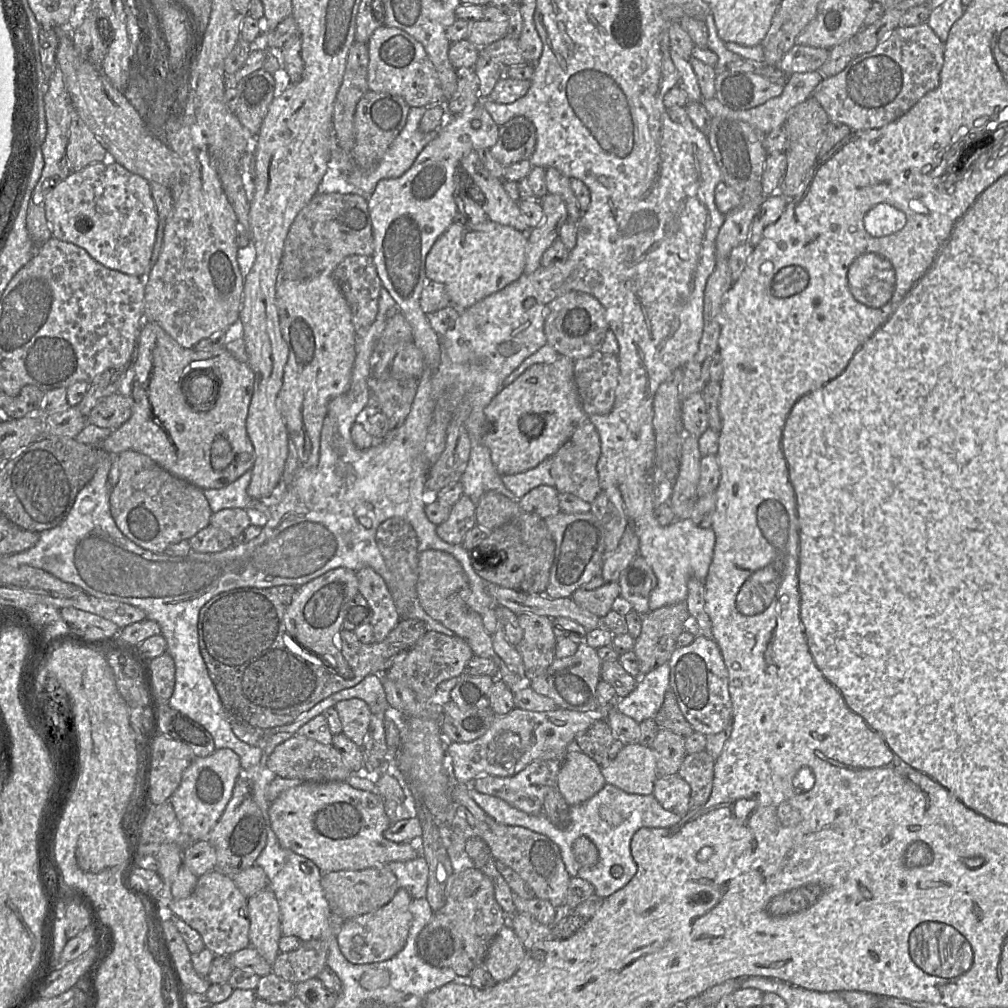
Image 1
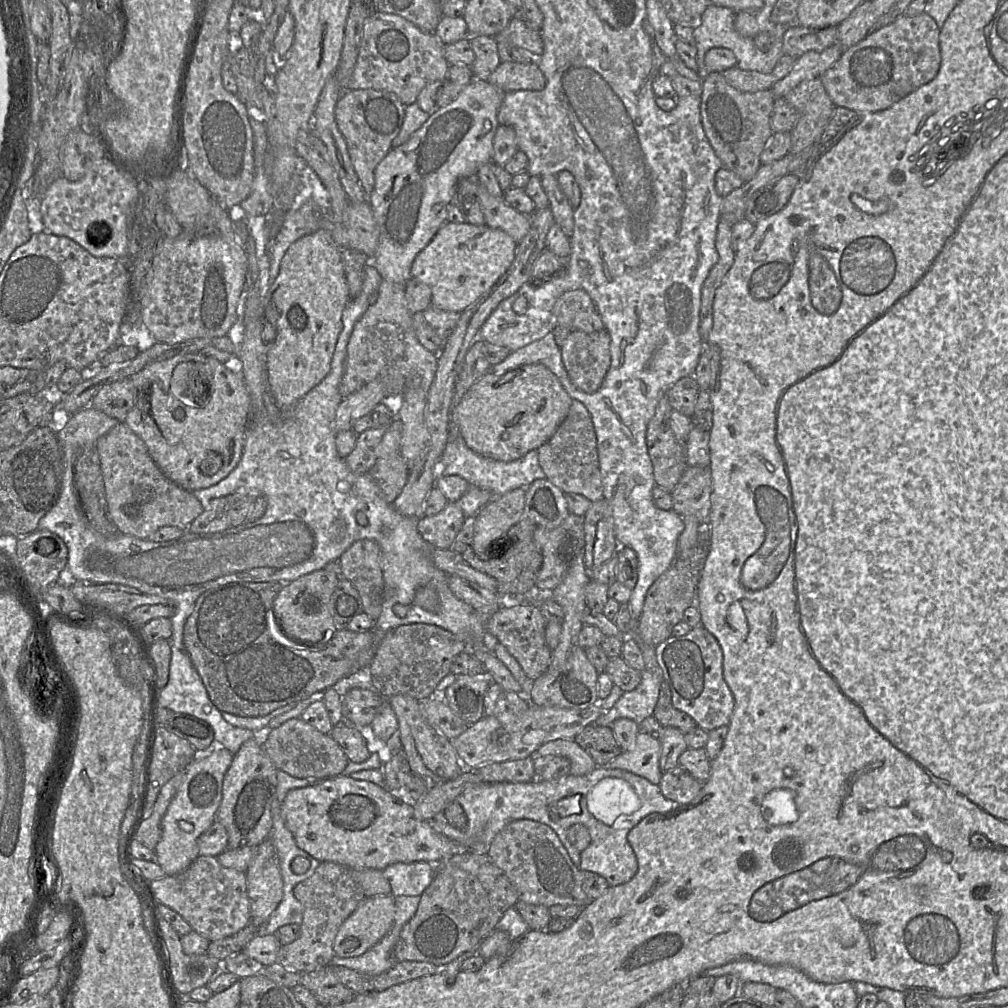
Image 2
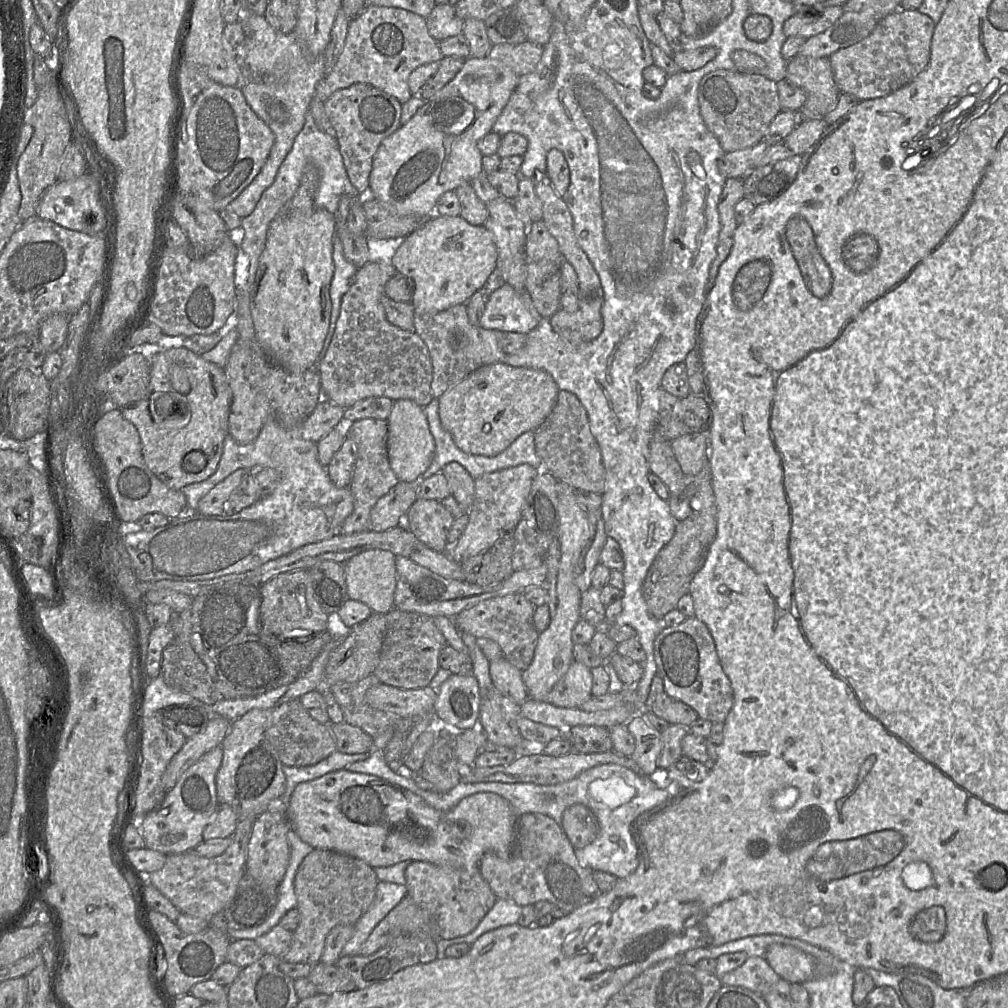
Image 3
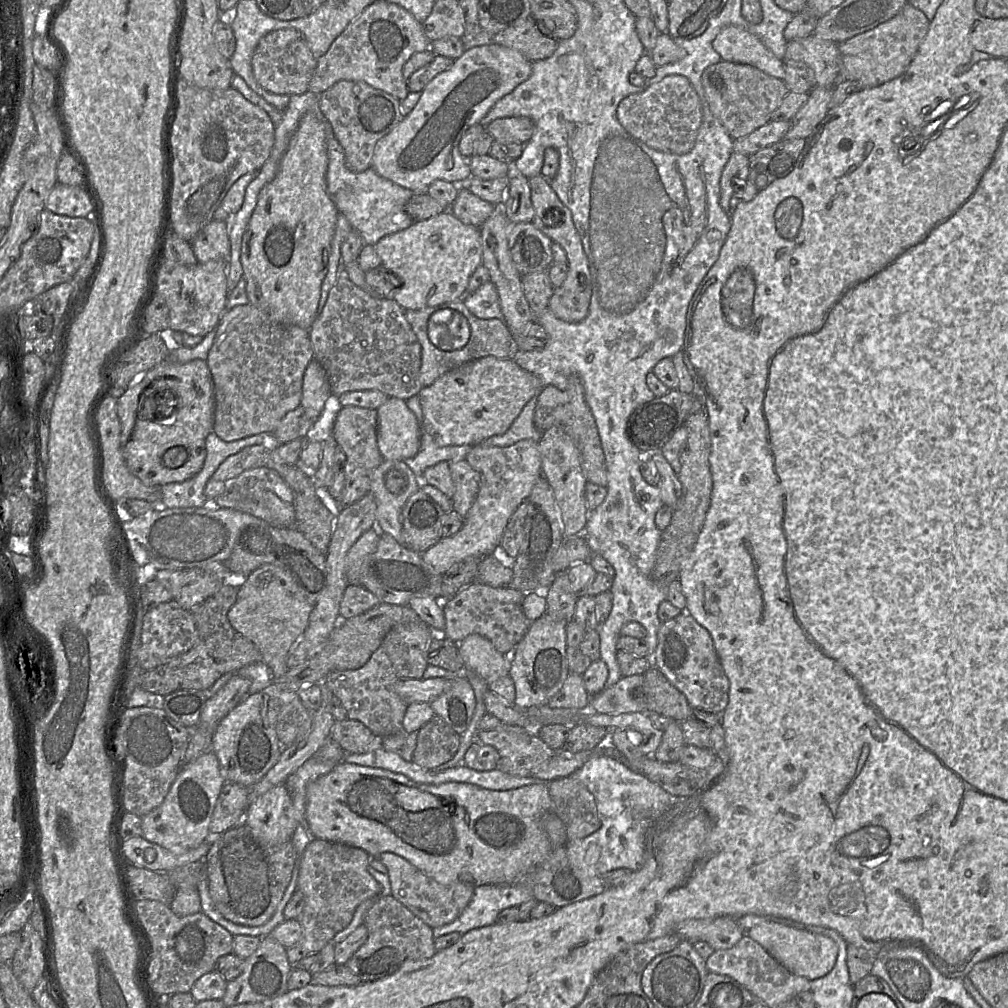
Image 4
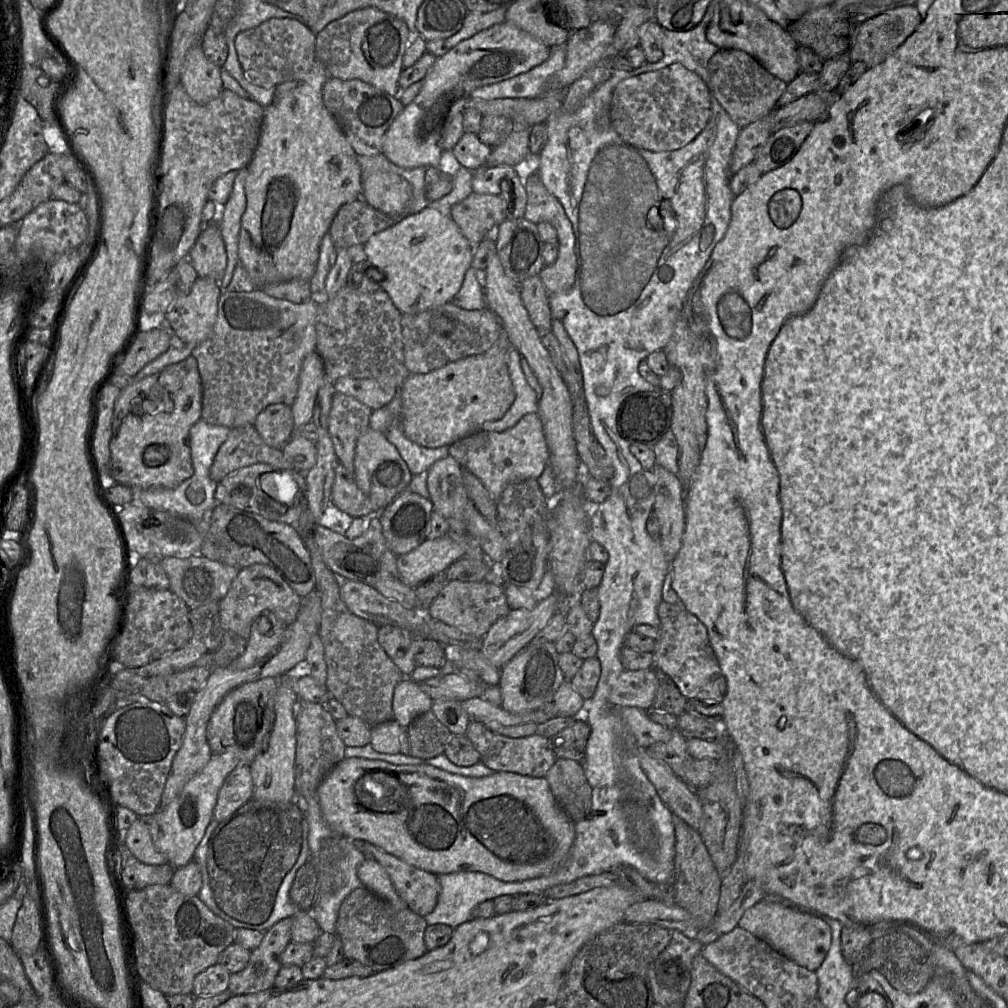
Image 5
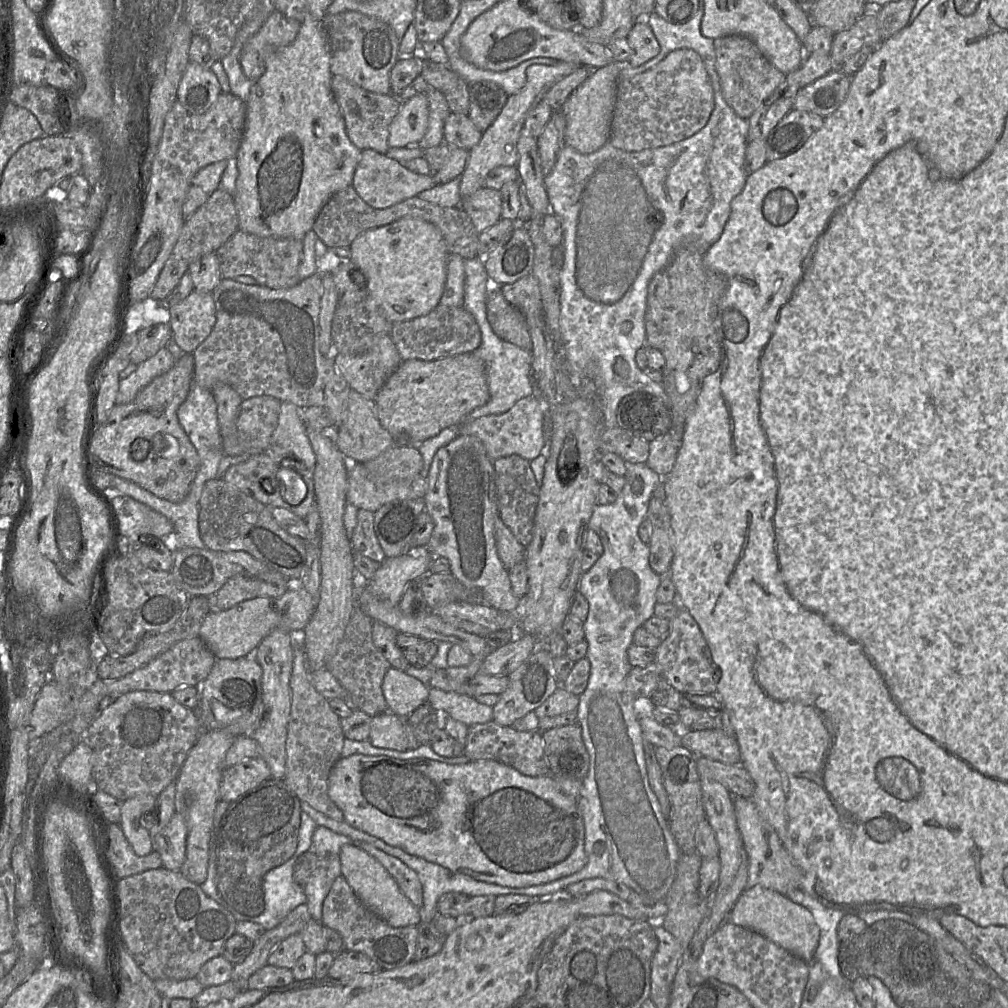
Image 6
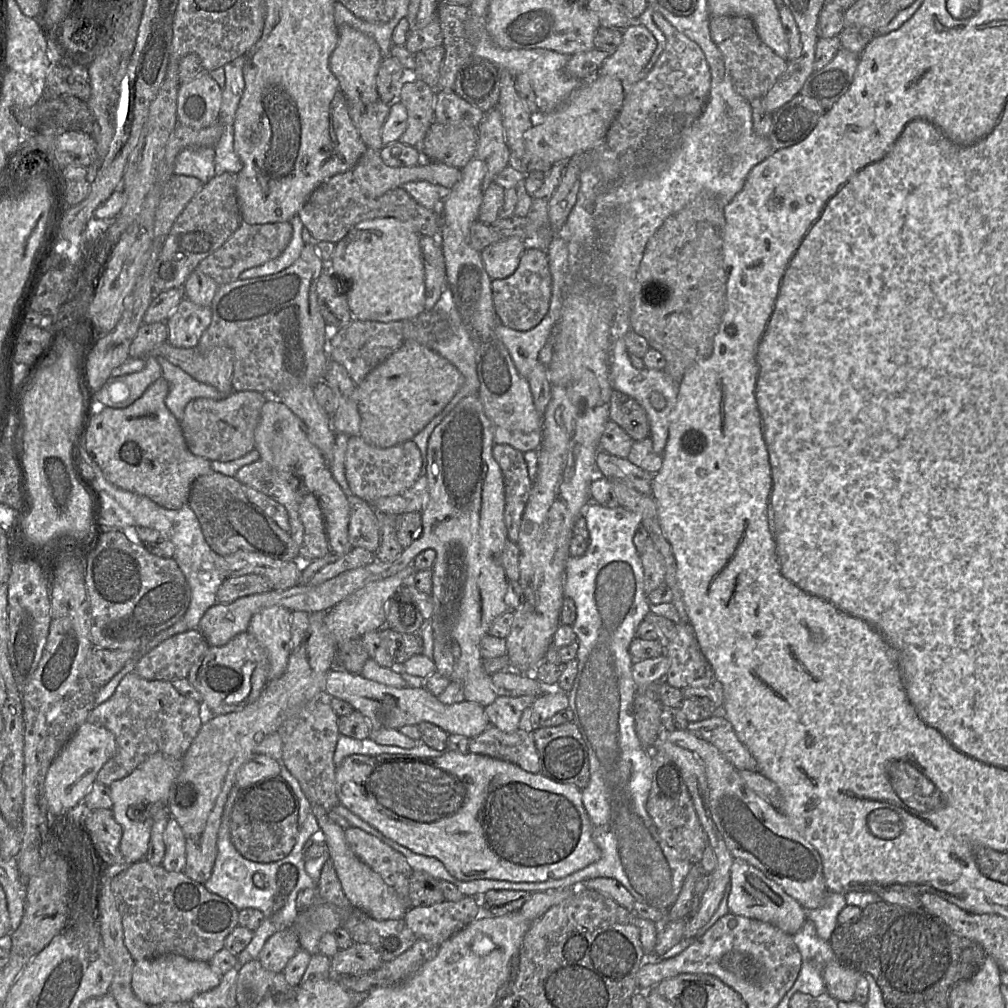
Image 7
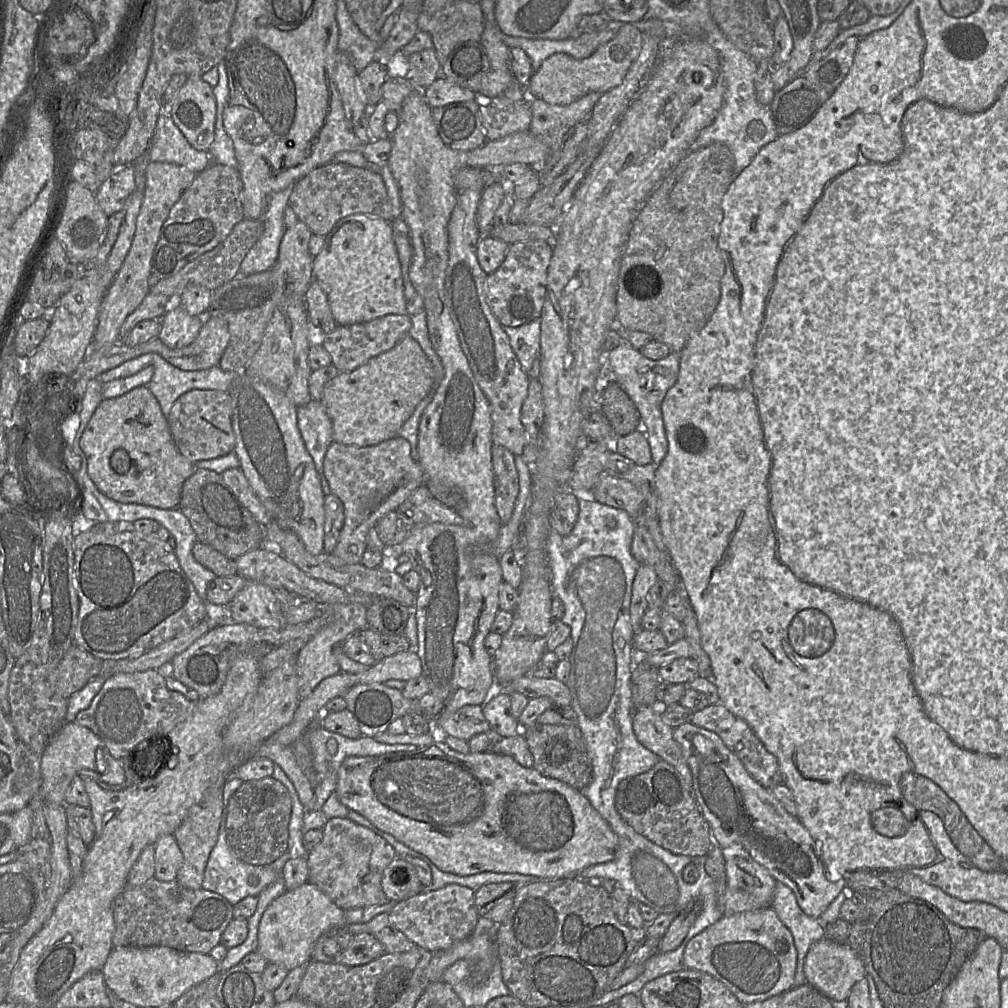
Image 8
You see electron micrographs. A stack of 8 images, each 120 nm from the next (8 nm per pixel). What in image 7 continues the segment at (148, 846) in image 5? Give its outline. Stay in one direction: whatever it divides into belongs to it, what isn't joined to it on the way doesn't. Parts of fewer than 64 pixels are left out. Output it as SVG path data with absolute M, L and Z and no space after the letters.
M157 752L139 764L130 775L112 783L108 788L112 799L112 814L120 825L120 851L129 865L144 859L154 822L168 813L171 786L182 769L182 759L174 759Z

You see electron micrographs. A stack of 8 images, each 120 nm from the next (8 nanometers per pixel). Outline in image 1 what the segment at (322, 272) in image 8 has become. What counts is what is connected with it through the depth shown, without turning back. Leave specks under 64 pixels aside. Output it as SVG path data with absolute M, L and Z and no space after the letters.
M489 219L480 224L452 223L426 256L426 277L444 284L451 305L459 310L467 309L523 275L527 234Z

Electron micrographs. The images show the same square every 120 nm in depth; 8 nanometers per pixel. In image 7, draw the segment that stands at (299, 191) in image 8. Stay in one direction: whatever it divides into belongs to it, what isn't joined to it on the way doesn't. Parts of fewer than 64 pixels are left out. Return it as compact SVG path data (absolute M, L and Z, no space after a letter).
M353 170L336 174L322 183L309 196L297 216L316 242L338 243L358 223L375 218L395 218L411 225L420 235L438 238L443 223L440 211L430 210L417 203L404 189L395 188L372 198L361 189Z

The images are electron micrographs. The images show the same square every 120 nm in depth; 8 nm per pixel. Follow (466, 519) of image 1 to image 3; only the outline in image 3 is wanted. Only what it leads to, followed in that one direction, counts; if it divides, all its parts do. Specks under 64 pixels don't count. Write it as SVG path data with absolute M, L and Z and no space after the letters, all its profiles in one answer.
M419 497L409 508L404 517L405 527L408 528L415 537L427 548L444 552L447 547L447 534L455 518L440 501L424 499Z

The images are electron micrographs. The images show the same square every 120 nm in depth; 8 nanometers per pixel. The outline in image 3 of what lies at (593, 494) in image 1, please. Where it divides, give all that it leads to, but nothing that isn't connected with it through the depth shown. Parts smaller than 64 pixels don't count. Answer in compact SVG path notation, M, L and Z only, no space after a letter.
M559 390L555 406L534 434L536 451L544 470L575 490L603 494L605 469L601 451L592 434L586 409L574 394Z

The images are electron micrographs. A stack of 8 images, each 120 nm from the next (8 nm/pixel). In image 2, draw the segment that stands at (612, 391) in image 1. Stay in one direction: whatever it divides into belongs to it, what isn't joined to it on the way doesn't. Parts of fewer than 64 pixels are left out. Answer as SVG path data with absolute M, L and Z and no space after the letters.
M573 328L563 340L560 349L572 383L586 393L596 392L611 364L608 331L604 329L586 333Z

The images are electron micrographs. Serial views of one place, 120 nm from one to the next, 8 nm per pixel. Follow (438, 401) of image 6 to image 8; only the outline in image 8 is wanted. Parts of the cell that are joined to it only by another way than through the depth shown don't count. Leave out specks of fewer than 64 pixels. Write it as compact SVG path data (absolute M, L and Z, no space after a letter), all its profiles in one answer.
M408 333L391 350L366 364L351 372L339 371L325 384L320 400L331 419L334 442L362 448L396 437L417 405L431 395L435 383L431 361Z

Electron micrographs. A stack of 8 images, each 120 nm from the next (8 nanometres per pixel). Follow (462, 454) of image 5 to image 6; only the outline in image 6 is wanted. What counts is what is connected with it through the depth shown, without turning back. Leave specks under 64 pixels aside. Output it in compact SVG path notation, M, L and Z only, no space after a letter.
M532 394L518 400L504 413L467 420L459 427L459 433L477 436L493 461L501 457L519 455L530 462L546 451L546 414L543 399L537 399Z

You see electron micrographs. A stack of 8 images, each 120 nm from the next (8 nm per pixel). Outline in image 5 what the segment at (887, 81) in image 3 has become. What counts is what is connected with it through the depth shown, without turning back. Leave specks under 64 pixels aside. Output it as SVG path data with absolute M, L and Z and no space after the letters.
M909 5L889 10L855 25L853 41L848 51L851 61L864 62L867 69L881 64L915 32L922 20L917 7Z

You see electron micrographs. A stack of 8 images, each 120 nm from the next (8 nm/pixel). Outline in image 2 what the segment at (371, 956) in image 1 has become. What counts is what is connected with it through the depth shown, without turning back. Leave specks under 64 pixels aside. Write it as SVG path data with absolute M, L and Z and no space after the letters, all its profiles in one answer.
M393 895L365 898L340 926L333 944L335 955L361 956L389 932L394 917Z

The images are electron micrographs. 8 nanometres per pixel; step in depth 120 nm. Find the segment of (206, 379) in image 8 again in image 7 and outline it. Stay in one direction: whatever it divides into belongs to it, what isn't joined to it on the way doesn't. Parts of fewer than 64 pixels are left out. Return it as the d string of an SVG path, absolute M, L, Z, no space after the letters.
M156 357L161 366L162 378L169 384L165 404L180 422L186 405L196 398L221 399L225 395L215 387L197 381L164 357Z

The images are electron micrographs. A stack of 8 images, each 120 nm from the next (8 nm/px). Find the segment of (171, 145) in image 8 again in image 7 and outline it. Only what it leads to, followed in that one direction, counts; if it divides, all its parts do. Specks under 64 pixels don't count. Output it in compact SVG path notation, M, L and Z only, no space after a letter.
M212 147L185 148L175 159L174 173L198 178L205 184L216 175L214 155Z

